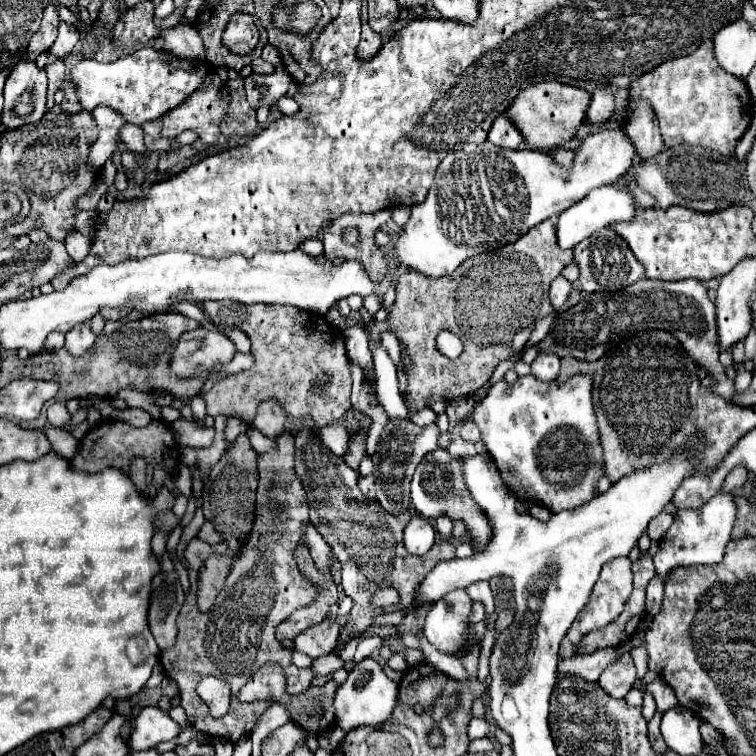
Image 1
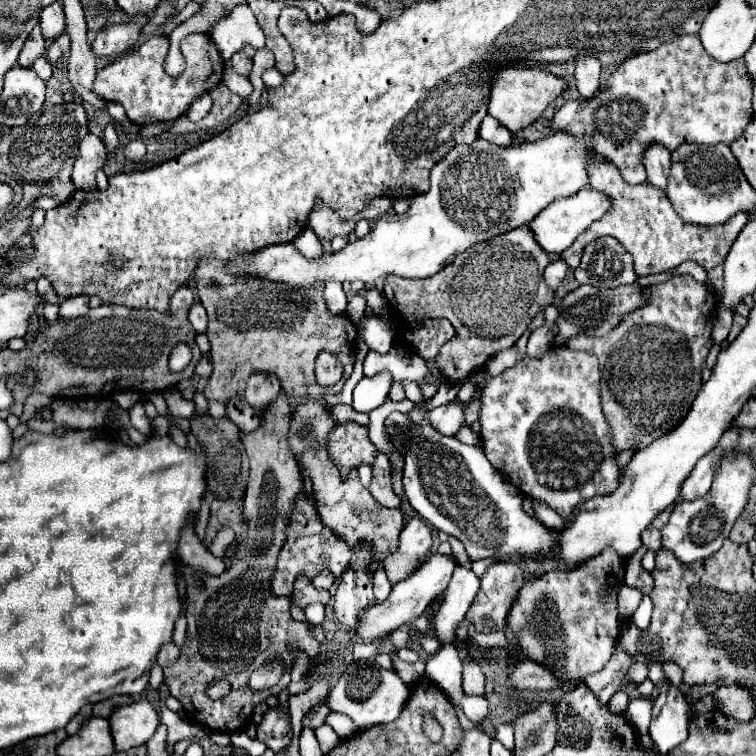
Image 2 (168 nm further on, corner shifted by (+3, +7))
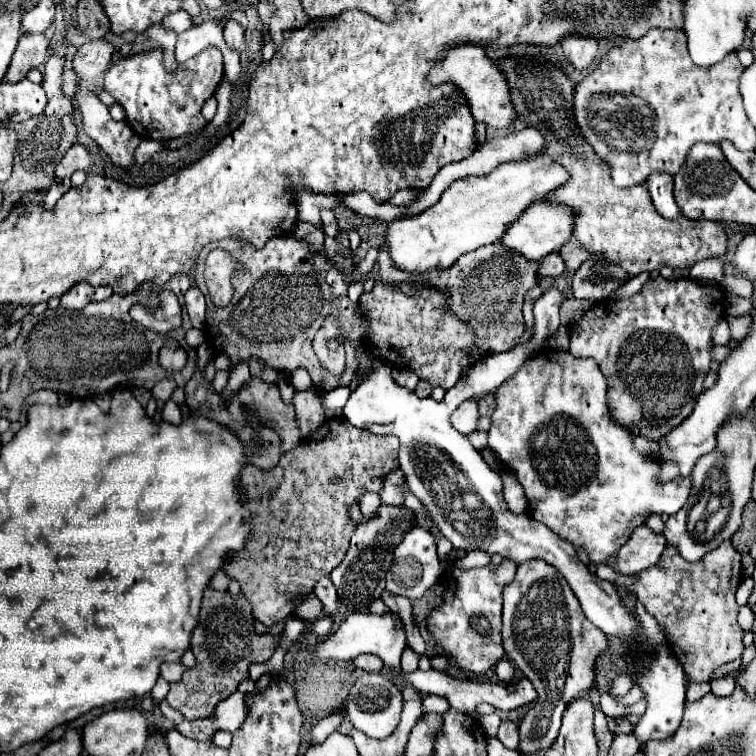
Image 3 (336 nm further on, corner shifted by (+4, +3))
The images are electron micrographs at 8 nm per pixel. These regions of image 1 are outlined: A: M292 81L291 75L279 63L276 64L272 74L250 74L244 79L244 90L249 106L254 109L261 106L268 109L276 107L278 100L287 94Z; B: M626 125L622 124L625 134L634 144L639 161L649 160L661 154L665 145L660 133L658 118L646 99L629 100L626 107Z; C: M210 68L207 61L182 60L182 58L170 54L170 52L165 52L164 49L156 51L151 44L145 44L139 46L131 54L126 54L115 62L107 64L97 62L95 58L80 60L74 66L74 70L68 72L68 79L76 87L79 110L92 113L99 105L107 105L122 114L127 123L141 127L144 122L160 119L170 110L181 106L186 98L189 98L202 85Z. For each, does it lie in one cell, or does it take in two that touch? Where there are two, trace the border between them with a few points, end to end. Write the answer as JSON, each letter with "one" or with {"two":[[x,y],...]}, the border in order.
{"A":"one","B":"one","C":"one"}

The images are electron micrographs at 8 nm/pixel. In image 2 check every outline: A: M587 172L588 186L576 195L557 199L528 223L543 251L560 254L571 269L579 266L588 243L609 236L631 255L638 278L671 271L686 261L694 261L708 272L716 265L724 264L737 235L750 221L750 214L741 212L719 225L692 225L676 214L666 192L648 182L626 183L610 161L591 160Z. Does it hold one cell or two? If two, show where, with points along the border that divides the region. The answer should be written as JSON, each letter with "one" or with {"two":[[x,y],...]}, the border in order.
{"A":{"two":[[587,187],[601,190],[609,198],[610,206],[565,250],[559,253]]}}

